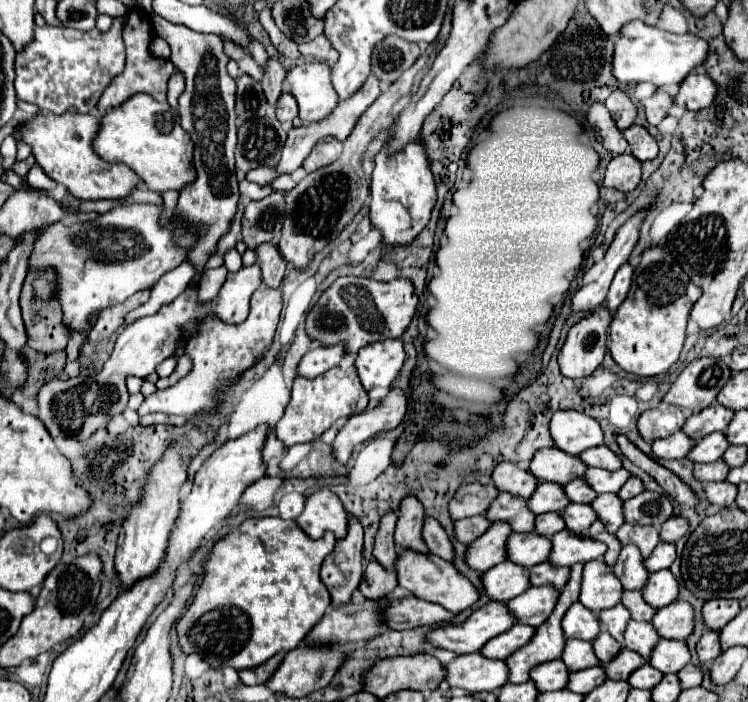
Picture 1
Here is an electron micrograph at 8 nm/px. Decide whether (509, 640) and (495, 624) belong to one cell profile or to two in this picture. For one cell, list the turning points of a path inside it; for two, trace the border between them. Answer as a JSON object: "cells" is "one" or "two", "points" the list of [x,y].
{"cells":"two","points":[[480,652],[480,649],[492,637],[508,631],[508,629],[512,628],[513,624],[516,624]]}

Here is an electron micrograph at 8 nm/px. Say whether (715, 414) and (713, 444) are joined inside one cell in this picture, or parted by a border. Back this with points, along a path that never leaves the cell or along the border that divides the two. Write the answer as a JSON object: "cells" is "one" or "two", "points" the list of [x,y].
{"cells":"two","points":[[695,442],[698,442],[700,439],[703,439],[704,437],[706,437],[706,435],[709,435],[710,433],[715,433],[716,431],[725,432]]}

